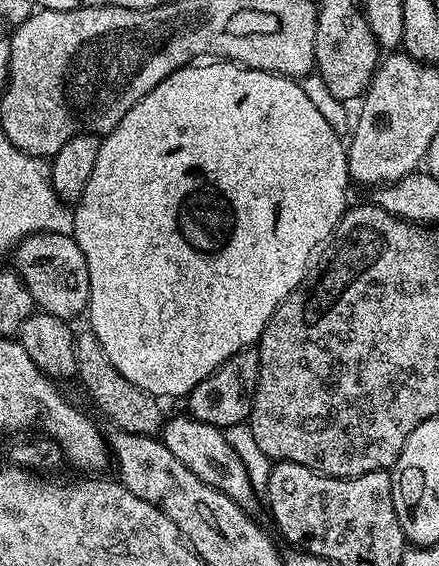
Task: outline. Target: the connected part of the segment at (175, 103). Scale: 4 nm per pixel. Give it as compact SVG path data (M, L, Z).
M209 60L171 72L167 80L136 102L114 130L101 138L95 172L91 172L81 201L73 210L71 237L79 244L87 260L88 329L99 340L103 352L107 352L107 360L111 360L111 364L115 364L115 368L131 380L131 384L149 394L162 399L177 398L180 394L181 397L188 396L231 356L261 341L261 333L281 301L306 281L305 269L309 266L313 249L328 243L333 237L333 229L347 209L345 193L349 186L351 175L346 143L342 135L337 134L327 120L323 120L315 104L307 100L307 92L303 92L300 81L284 78L281 74L269 74L266 70L253 70L228 60Z

